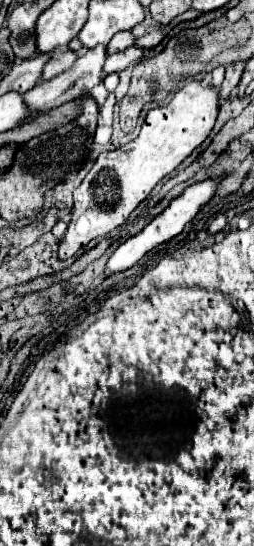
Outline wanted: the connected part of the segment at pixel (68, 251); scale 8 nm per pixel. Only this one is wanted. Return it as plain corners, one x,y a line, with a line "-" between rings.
207,79
191,81
179,89
167,105
159,105
147,113
137,139
115,151
101,153
73,193
73,217
59,243
59,259
73,257
91,239
105,237
115,227
127,223
131,211
151,193
151,189
209,137
217,113
219,87
213,87

